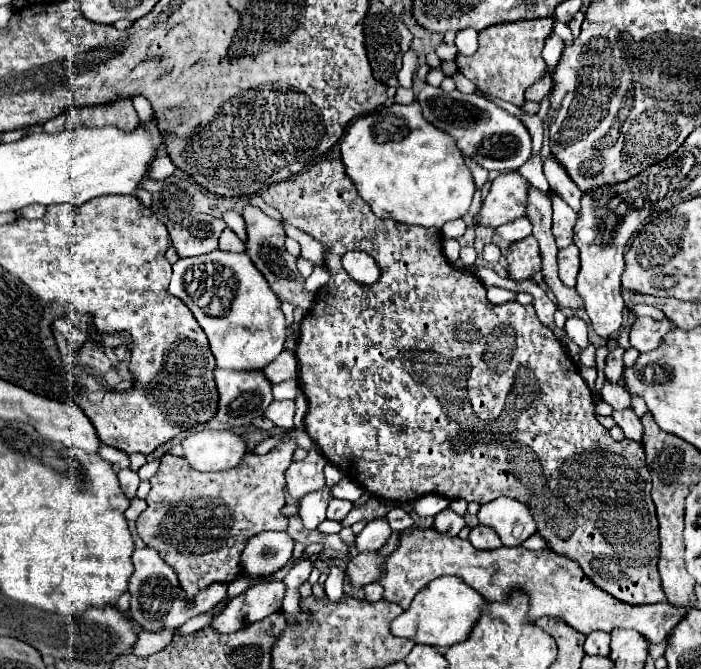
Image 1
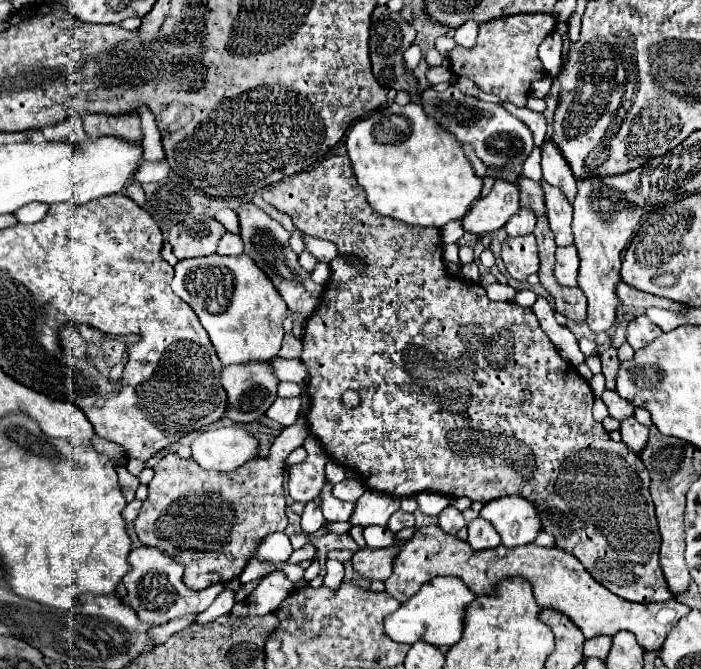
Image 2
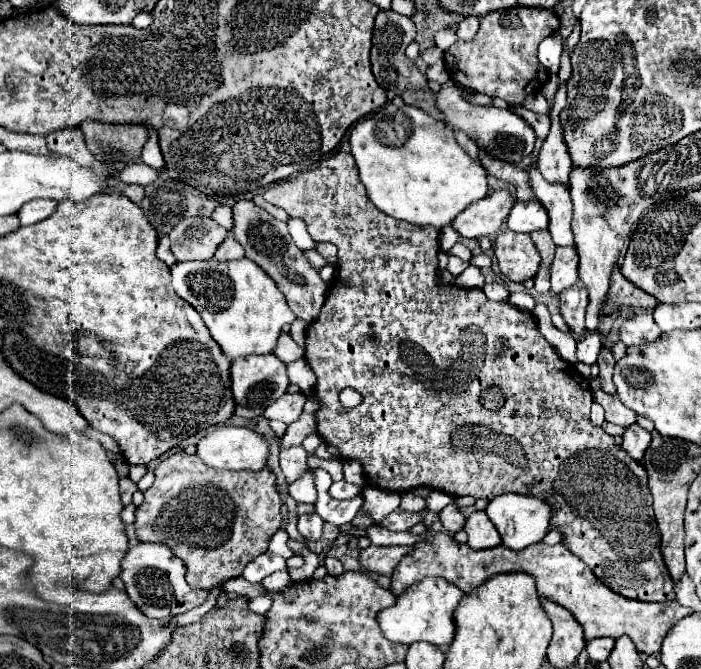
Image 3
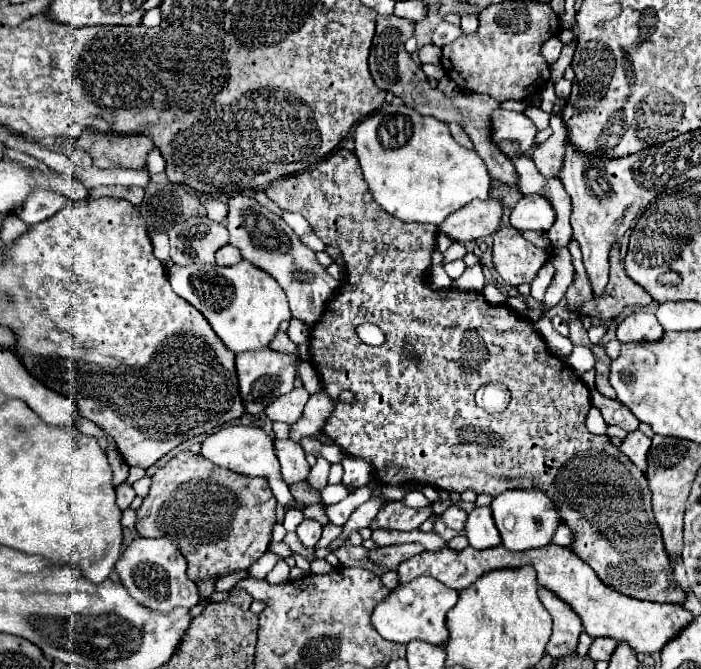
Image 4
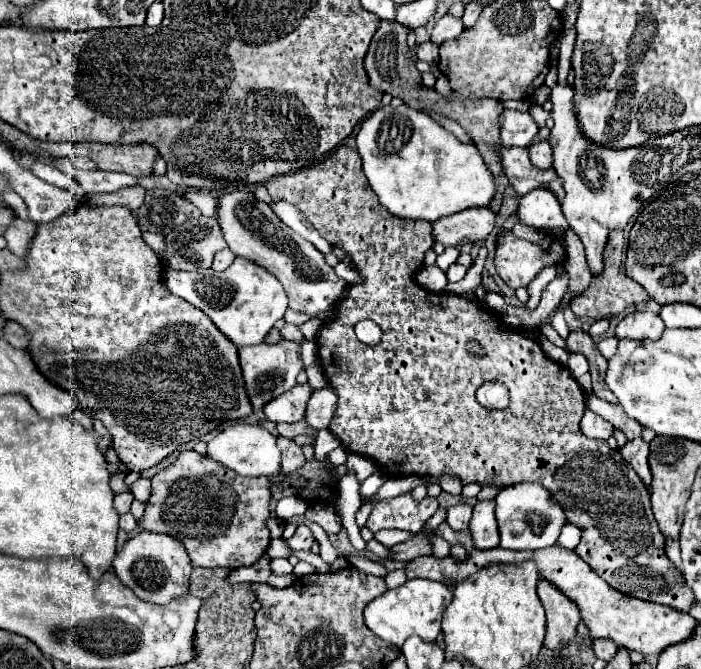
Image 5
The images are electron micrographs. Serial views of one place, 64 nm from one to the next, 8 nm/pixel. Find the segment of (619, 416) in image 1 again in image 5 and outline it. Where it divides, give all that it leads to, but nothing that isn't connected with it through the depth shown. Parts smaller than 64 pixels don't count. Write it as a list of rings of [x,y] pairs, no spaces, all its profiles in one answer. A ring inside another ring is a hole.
[[[634,438],[634,440],[628,440],[622,448],[620,448],[620,454],[624,456],[624,460],[628,460],[632,464],[632,468],[638,472],[638,476],[644,480],[646,488],[650,488],[650,468],[648,468],[648,442],[642,440],[642,438]]]

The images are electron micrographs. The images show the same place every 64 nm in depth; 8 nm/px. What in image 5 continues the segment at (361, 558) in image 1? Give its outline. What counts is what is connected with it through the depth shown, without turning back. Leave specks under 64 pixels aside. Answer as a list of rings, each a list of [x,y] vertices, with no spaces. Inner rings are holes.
[[[422,530],[412,540],[392,546],[390,548],[390,560],[392,562],[408,562],[408,560],[414,560],[418,556],[432,554],[432,546],[428,542],[428,534],[430,534],[430,530]]]

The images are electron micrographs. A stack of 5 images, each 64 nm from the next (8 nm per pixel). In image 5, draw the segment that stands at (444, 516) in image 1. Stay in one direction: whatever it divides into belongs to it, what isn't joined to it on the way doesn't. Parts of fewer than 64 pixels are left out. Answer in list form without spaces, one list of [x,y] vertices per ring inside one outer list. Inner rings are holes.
[[[464,502],[448,508],[446,512],[446,522],[450,524],[452,530],[466,530],[468,528],[468,520],[472,516],[472,508]]]

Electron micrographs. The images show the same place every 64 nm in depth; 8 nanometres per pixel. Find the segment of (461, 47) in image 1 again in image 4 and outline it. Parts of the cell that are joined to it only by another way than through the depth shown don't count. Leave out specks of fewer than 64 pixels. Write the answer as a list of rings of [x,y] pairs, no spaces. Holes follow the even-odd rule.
[[[464,14],[460,28],[462,28],[462,34],[474,34],[478,28],[478,14]]]

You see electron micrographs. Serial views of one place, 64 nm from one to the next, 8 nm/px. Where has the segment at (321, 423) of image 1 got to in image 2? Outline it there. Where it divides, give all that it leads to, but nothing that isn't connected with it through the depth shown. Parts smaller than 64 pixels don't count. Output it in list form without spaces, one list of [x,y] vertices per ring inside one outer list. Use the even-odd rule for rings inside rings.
[[[330,156],[310,172],[300,172],[296,176],[284,178],[274,186],[266,188],[262,198],[274,208],[278,208],[280,212],[288,214],[294,226],[300,228],[300,232],[322,240],[332,240],[338,248],[338,256],[330,262],[332,276],[324,286],[320,306],[304,324],[304,336],[302,336],[304,350],[300,356],[300,360],[308,368],[308,384],[306,384],[306,392],[310,396],[310,410],[306,414],[308,426],[312,428],[310,430],[312,436],[320,440],[320,444],[324,446],[324,452],[334,462],[352,470],[354,476],[362,480],[370,490],[396,496],[396,498],[410,498],[420,492],[438,492],[448,498],[478,496],[478,500],[486,504],[502,496],[522,496],[528,502],[538,506],[536,510],[542,520],[542,530],[554,536],[556,548],[576,556],[582,562],[582,566],[590,572],[590,576],[598,584],[608,588],[612,594],[630,602],[666,602],[668,598],[672,598],[658,564],[660,534],[658,534],[658,524],[654,516],[654,504],[648,490],[650,486],[648,470],[642,458],[636,456],[636,452],[632,452],[624,442],[610,440],[604,426],[592,418],[594,394],[588,382],[578,374],[576,366],[572,366],[568,360],[560,356],[552,340],[540,328],[532,308],[524,308],[516,302],[492,302],[480,284],[448,276],[444,258],[442,258],[440,230],[416,228],[416,226],[400,224],[398,220],[392,220],[386,216],[378,216],[368,204],[362,188],[356,184],[354,172],[348,164],[348,156]],[[344,254],[362,256],[366,260],[366,268],[358,272],[356,268],[348,266],[344,260]],[[346,390],[354,390],[360,394],[360,404],[356,408],[346,408],[342,404],[342,394]]]

